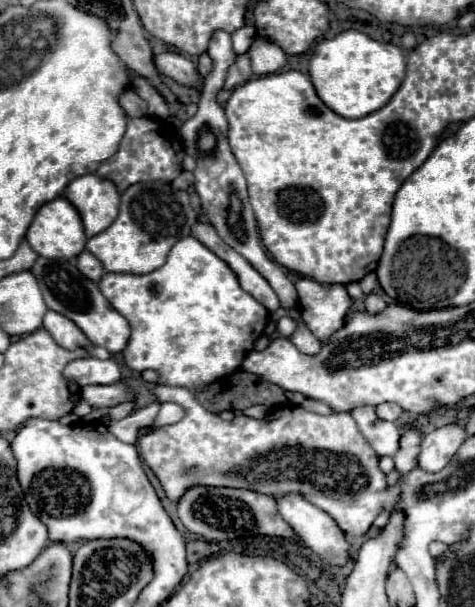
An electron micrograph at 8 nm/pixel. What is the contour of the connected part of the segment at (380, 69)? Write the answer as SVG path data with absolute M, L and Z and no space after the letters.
M344 30L316 44L308 70L320 100L330 110L344 118L362 118L382 108L398 90L406 74L406 58L394 44L376 42L360 30Z

